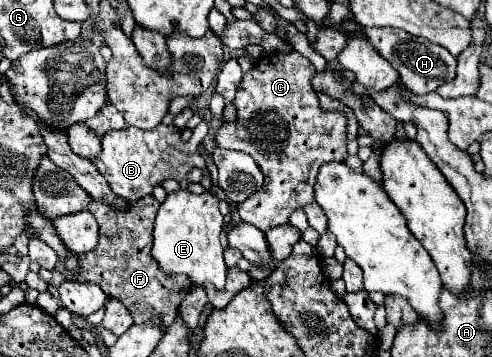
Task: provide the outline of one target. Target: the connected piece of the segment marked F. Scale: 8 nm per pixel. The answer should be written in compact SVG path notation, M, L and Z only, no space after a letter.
M151 195L129 203L127 211L119 211L103 201L93 201L89 211L99 223L99 243L95 249L79 255L79 277L83 283L97 283L101 289L125 303L135 323L145 323L151 317L161 317L169 327L175 321L177 309L185 295L191 291L187 277L167 277L151 257L151 233L159 201Z

